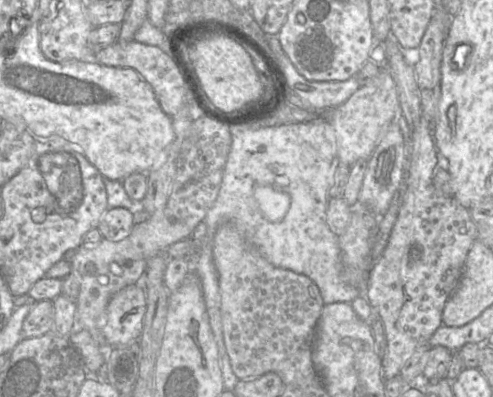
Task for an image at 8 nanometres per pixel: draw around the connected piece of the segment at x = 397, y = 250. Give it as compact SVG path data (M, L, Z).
M422 116L412 133L412 158L407 168L398 216L383 253L369 271L368 285L364 293L374 314L378 315L385 327L386 350L382 359L382 374L385 381L398 376L414 351L420 345L428 343L443 324L444 306L459 284L468 252L477 239L477 225L469 210L453 195L444 196L435 189L433 175L437 169L437 161L432 125Z

